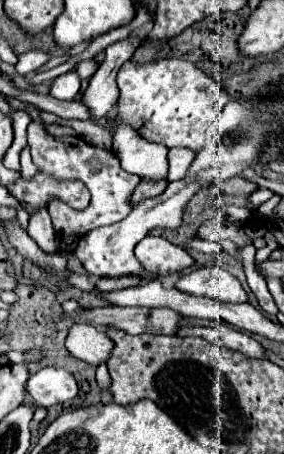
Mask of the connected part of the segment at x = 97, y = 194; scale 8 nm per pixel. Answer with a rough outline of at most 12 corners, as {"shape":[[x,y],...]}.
{"shape":[[27,128],[39,172],[79,180],[87,210],[51,198],[53,230],[81,238],[131,212],[139,176],[80,136],[55,138]]}

